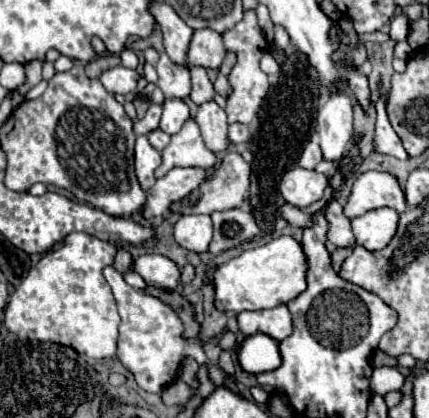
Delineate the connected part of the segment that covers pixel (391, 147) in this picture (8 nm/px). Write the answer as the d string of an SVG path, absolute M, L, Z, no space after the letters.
M379 97L377 101L377 123L375 123L375 137L373 137L373 151L383 155L393 155L397 159L407 159L407 151L401 145L401 139L393 131L387 113L385 113L385 99Z

